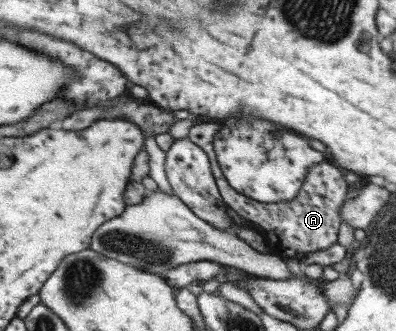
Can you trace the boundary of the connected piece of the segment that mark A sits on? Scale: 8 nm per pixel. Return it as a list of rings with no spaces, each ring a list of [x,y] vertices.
[[[204,120],[191,127],[188,137],[208,155],[212,175],[216,179],[218,191],[226,205],[248,220],[252,227],[265,237],[271,250],[282,259],[299,258],[306,252],[326,249],[336,243],[336,232],[340,222],[339,207],[346,195],[343,171],[331,163],[323,161],[308,170],[306,181],[303,182],[302,189],[294,199],[278,203],[257,202],[232,188],[217,162],[215,135],[222,126],[223,123],[217,120]]]

